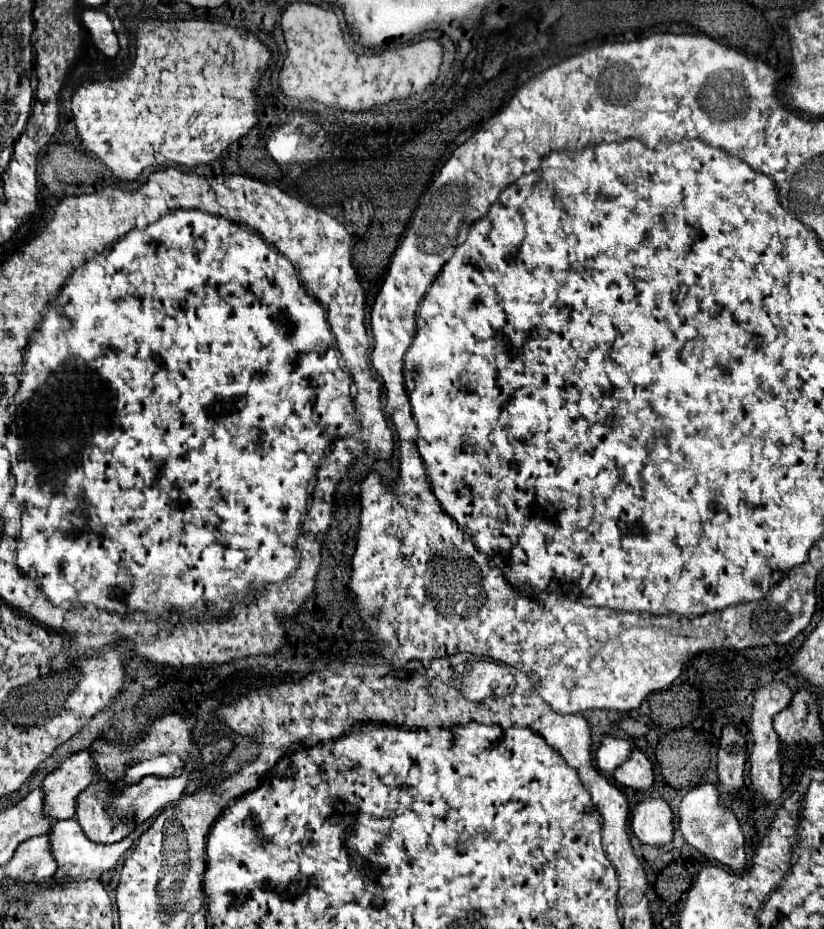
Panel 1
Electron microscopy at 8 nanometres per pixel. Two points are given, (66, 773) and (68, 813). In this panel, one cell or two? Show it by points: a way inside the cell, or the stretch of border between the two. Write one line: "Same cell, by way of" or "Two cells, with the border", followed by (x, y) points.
Same cell, by way of (68, 793)

